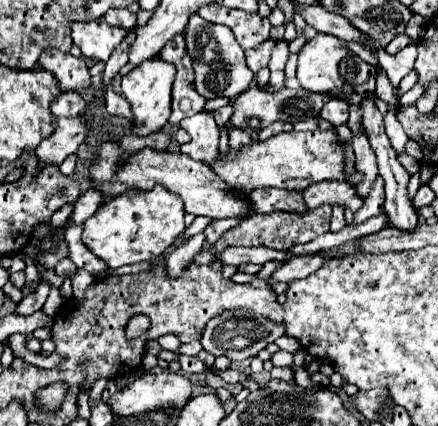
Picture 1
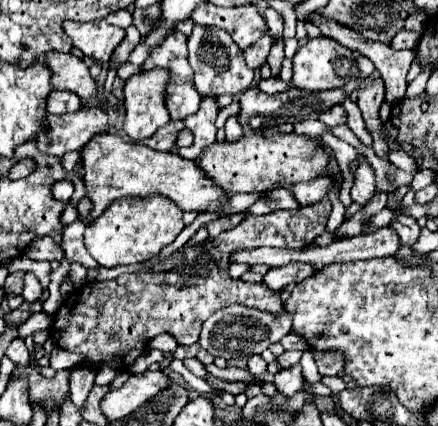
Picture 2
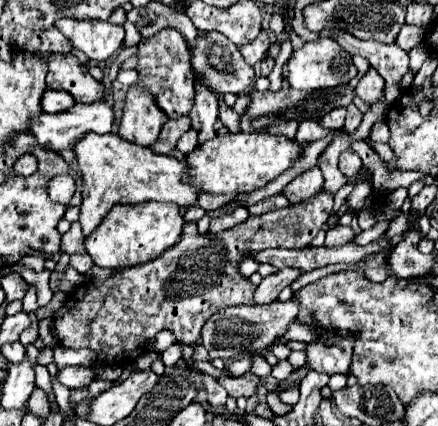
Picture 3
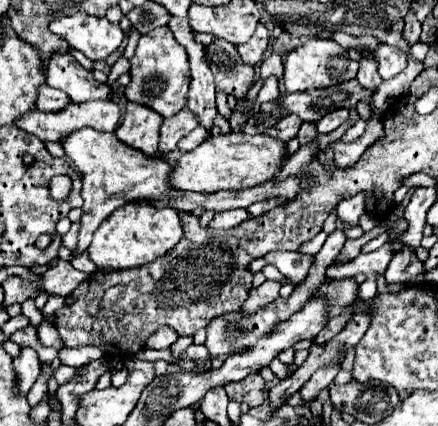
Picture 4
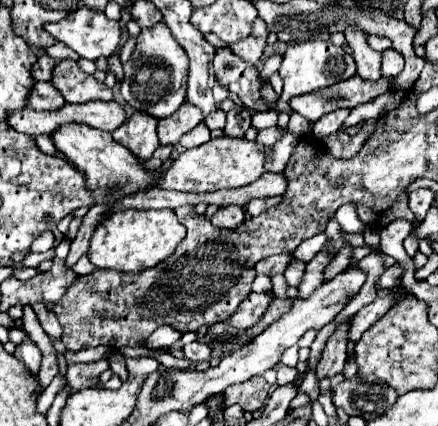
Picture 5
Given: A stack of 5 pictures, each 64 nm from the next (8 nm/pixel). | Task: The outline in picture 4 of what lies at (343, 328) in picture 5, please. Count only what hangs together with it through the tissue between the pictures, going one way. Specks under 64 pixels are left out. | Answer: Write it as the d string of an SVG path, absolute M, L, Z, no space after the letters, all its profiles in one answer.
M324 366L324 368L318 368L318 372L314 372L312 378L300 390L304 402L308 404L314 396L318 396L318 392L322 388L326 388L328 384L332 384L334 378L336 378L336 374L338 374L338 370L340 370L340 366Z

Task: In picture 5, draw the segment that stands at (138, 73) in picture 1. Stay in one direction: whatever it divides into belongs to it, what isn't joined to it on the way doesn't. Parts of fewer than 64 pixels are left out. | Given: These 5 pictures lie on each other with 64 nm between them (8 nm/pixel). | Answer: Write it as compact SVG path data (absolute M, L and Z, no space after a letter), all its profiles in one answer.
M134 114L116 132L112 132L112 138L128 148L134 156L140 156L140 160L148 160L152 152L160 146L156 124L158 120L148 114Z

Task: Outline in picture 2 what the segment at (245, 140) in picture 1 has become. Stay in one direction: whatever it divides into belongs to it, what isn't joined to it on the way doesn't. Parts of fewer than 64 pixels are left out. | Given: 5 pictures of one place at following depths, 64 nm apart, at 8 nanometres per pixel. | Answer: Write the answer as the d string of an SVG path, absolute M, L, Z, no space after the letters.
M230 116L230 118L226 120L224 130L226 130L226 140L236 140L238 136L242 136L242 126L240 126L240 122L236 120L236 116Z

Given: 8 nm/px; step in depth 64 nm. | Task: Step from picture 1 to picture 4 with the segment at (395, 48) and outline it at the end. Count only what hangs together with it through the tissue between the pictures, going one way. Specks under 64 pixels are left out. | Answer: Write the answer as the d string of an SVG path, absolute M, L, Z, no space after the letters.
M408 10L408 14L404 16L406 20L406 26L404 26L404 38L410 42L410 44L416 44L418 38L420 38L420 22L418 18Z

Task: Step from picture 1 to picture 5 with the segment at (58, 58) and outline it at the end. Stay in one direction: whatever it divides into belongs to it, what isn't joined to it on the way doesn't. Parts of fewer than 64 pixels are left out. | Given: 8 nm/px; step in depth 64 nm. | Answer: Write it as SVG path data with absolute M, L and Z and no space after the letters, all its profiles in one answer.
M62 60L52 76L52 84L60 90L68 104L84 104L90 100L112 100L112 90L88 76L72 60Z

